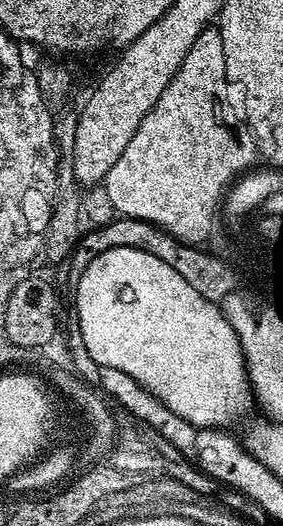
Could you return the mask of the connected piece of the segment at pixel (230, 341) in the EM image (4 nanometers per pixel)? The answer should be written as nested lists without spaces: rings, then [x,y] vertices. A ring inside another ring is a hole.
[[[132,247],[99,249],[78,278],[78,328],[88,355],[98,366],[120,368],[136,379],[145,393],[154,394],[176,416],[199,428],[230,428],[252,406],[252,383],[236,332],[225,313],[210,302],[176,268]]]

